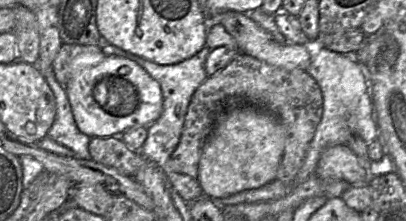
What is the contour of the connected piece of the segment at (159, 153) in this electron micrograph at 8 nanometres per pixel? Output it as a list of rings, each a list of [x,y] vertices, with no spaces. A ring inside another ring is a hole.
[[[221,23],[210,25],[206,34],[205,46],[199,52],[188,59],[171,65],[157,64],[140,56],[134,55],[110,44],[101,35],[97,45],[101,51],[107,55],[126,57],[136,62],[159,83],[163,96],[162,113],[155,122],[148,126],[146,141],[139,150],[140,154],[144,156],[144,158],[154,162],[159,167],[165,165],[180,141],[185,121],[185,115],[187,113],[191,98],[198,87],[207,78],[205,71],[205,61],[210,50],[217,47],[237,49],[237,43],[235,39],[226,31],[225,27]]]

